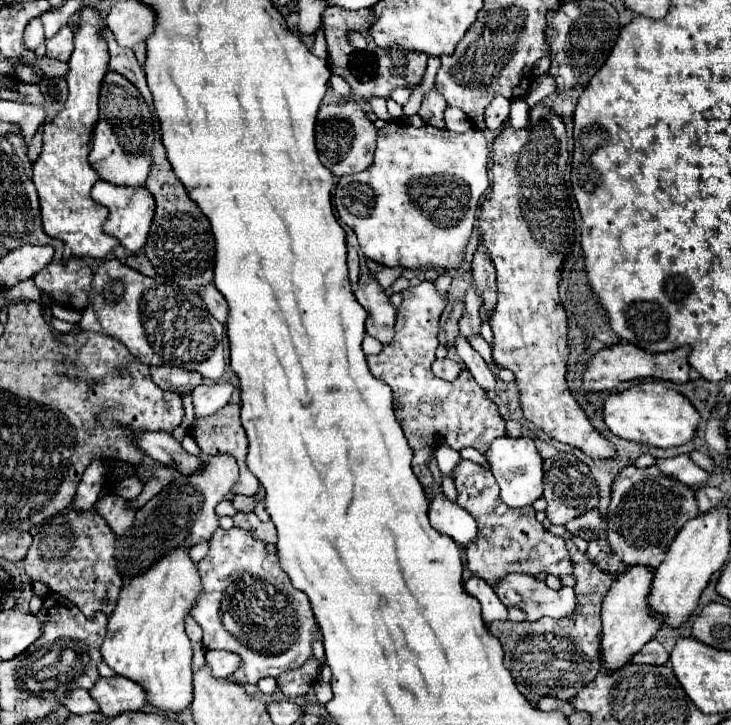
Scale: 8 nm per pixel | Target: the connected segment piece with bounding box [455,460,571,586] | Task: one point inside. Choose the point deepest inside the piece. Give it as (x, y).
(510, 540)

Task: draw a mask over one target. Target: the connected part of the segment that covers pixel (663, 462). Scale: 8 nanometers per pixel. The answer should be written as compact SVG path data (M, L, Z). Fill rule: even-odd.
M687 454L675 456L675 458L659 458L655 464L659 470L663 470L663 474L667 474L687 486L705 484L709 478L709 474L703 468L699 468L697 464L693 464L693 460Z

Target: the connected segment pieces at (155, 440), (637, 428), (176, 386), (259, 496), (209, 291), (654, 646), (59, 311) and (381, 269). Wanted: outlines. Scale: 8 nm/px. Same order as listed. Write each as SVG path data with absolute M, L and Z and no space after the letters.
M135 432L133 444L161 464L177 464L181 474L193 474L201 468L201 458L187 454L181 444L165 432Z
M637 382L623 392L611 394L603 406L603 418L615 436L657 448L673 448L691 442L701 422L697 408L681 392L667 388L663 382Z
M151 366L151 380L161 390L169 390L182 396L189 394L195 386L201 384L201 374L171 366Z
M259 490L253 496L233 496L233 504L239 512L253 512L253 508L257 506L257 502L261 502L265 498L265 490Z
M205 286L199 290L207 310L221 322L221 324L227 324L227 318L229 318L229 306L227 306L227 300L219 294L219 290L215 286Z
M651 640L651 642L647 642L647 644L631 658L631 662L635 662L635 664L665 664L667 658L669 658L669 654L667 654L667 650L661 646L661 642Z
M53 304L53 306L51 306L51 312L53 312L53 316L55 316L55 318L59 318L59 320L65 320L65 322L71 322L71 324L77 324L77 322L81 320L81 312L67 310L67 308L63 308L63 306L57 306L57 304Z
M367 260L367 268L371 270L371 274L377 278L377 282L383 286L383 288L389 288L399 276L401 276L401 268L389 268L389 266L381 266L377 262L371 262Z

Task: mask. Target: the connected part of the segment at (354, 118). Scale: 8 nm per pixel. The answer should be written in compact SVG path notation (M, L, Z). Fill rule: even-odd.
M337 102L337 104L323 104L317 114L317 150L321 162L337 176L345 174L357 174L363 172L373 162L375 152L375 136L377 128L373 122L365 116L363 108L357 102Z

